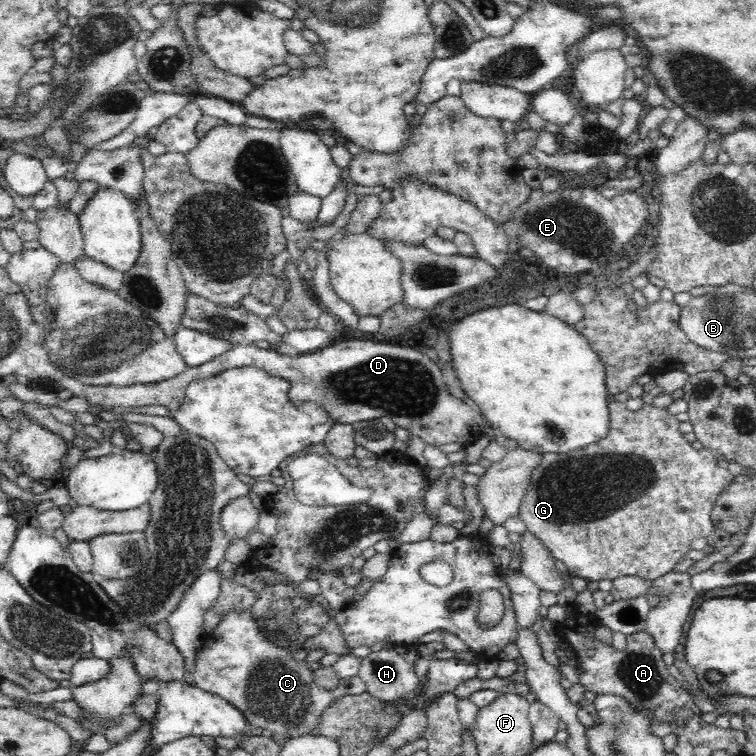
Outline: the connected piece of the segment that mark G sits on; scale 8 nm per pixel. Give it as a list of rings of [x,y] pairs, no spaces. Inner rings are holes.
[[[609,396],[610,429],[609,436],[598,443],[594,443],[582,450],[562,454],[546,453],[542,456],[538,466],[531,472],[527,494],[522,498],[520,504],[519,518],[527,525],[527,531],[543,545],[551,556],[556,560],[561,560],[568,568],[571,577],[579,576],[587,581],[594,580],[614,580],[622,576],[638,576],[647,582],[651,582],[664,574],[672,571],[678,564],[682,556],[692,549],[690,543],[696,538],[706,538],[707,544],[714,544],[716,538],[716,526],[711,520],[714,506],[722,492],[729,488],[734,476],[725,467],[718,466],[717,457],[708,450],[697,450],[686,441],[680,432],[680,422],[668,413],[667,409],[658,409],[653,405],[645,405],[640,411],[632,412],[628,410],[625,402],[616,401],[615,396]]]

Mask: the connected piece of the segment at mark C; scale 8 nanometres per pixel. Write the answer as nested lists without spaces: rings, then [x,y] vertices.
[[[250,608],[246,611],[234,610],[224,614],[223,616],[220,616],[220,622],[215,629],[216,630],[214,630],[214,632],[212,632],[210,635],[205,635],[203,638],[203,647],[198,651],[198,656],[196,656],[196,664],[194,664],[193,682],[198,688],[202,689],[203,692],[226,699],[226,702],[232,703],[234,707],[238,707],[238,709],[242,710],[244,717],[246,717],[246,721],[248,721],[248,724],[251,724],[252,727],[261,727],[261,729],[263,729],[268,735],[288,735],[288,738],[298,735],[305,735],[308,733],[311,734],[311,730],[319,722],[319,716],[322,714],[322,711],[330,703],[333,703],[336,699],[340,698],[341,693],[338,689],[326,690],[321,686],[316,686],[316,684],[312,682],[312,673],[314,670],[308,666],[309,664],[305,663],[305,659],[296,660],[292,656],[294,652],[288,651],[288,649],[278,649],[278,646],[272,645],[268,639],[263,638],[262,633],[259,632],[259,628],[257,628],[255,618],[251,615]]]

